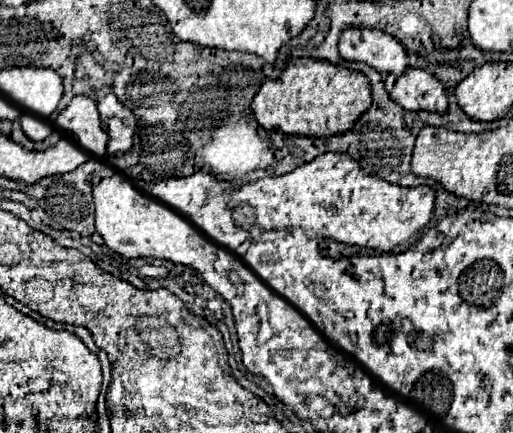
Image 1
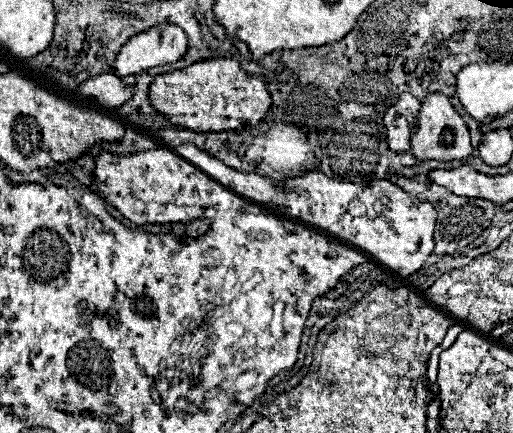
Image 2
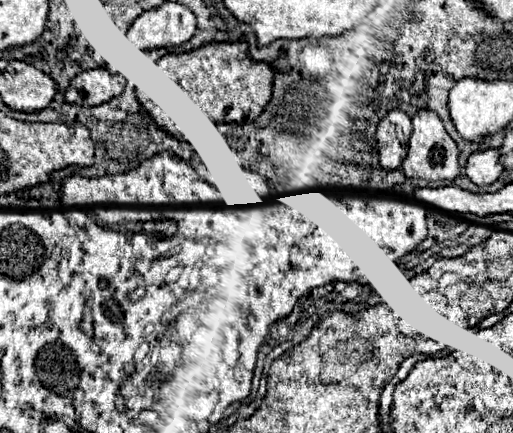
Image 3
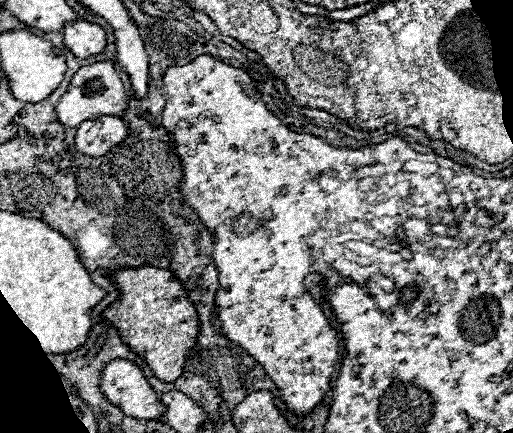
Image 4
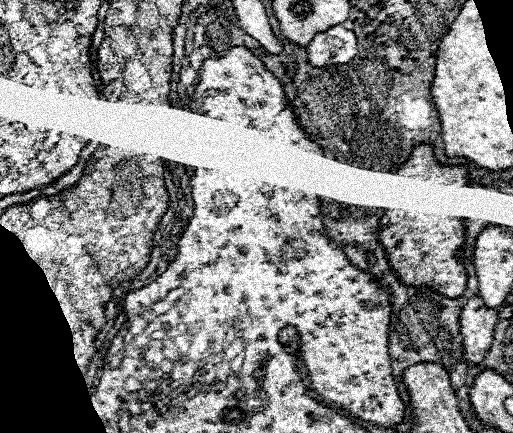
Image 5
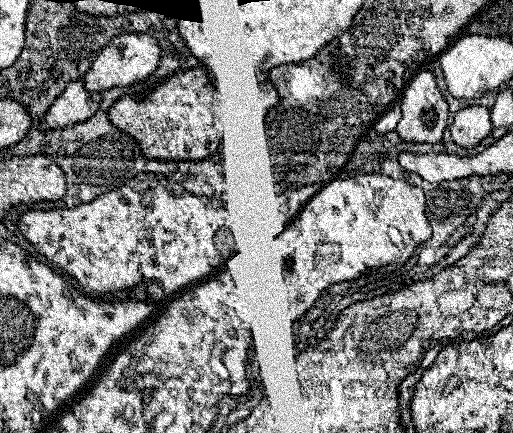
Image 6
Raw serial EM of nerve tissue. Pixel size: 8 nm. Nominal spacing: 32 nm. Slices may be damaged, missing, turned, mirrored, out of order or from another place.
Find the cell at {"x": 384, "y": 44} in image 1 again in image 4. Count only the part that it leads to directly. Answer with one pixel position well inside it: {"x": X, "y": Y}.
{"x": 125, "y": 383}

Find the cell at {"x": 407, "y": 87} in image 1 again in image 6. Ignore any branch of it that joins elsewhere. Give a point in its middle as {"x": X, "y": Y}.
{"x": 74, "y": 106}

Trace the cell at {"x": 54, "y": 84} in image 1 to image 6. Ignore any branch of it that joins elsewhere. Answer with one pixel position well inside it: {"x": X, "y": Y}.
{"x": 474, "y": 67}

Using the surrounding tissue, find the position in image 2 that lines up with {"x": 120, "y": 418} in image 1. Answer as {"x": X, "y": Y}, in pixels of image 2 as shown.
{"x": 418, "y": 416}

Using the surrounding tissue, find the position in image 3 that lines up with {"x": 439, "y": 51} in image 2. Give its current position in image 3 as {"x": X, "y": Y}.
{"x": 431, "y": 66}

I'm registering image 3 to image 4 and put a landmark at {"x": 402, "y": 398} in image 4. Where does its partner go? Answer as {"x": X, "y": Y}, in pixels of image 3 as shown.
{"x": 27, "y": 255}

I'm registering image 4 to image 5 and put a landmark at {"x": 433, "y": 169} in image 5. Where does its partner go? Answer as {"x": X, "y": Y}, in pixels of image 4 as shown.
{"x": 121, "y": 293}

